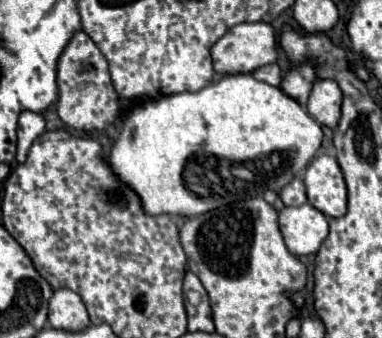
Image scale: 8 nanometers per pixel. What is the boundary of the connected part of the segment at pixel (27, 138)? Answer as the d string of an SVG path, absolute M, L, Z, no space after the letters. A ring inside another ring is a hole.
M22 111L20 113L20 121L18 121L18 153L16 153L16 161L22 163L26 159L26 153L30 149L30 145L34 143L36 137L40 137L44 133L44 117L40 113L34 111Z

